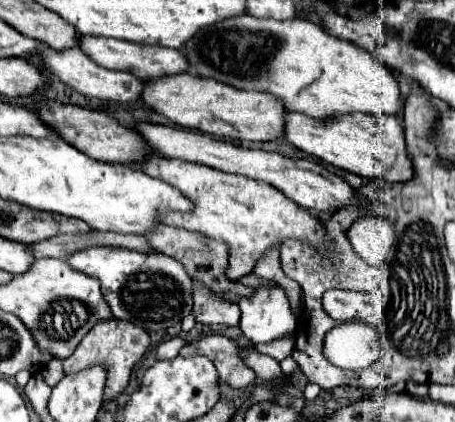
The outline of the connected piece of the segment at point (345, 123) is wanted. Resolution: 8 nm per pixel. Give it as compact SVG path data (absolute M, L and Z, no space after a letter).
M285 112L283 138L295 148L363 178L383 178L387 182L409 182L413 178L411 160L405 150L403 126L395 116L379 118L355 112L337 116L337 120L313 120L299 112Z

